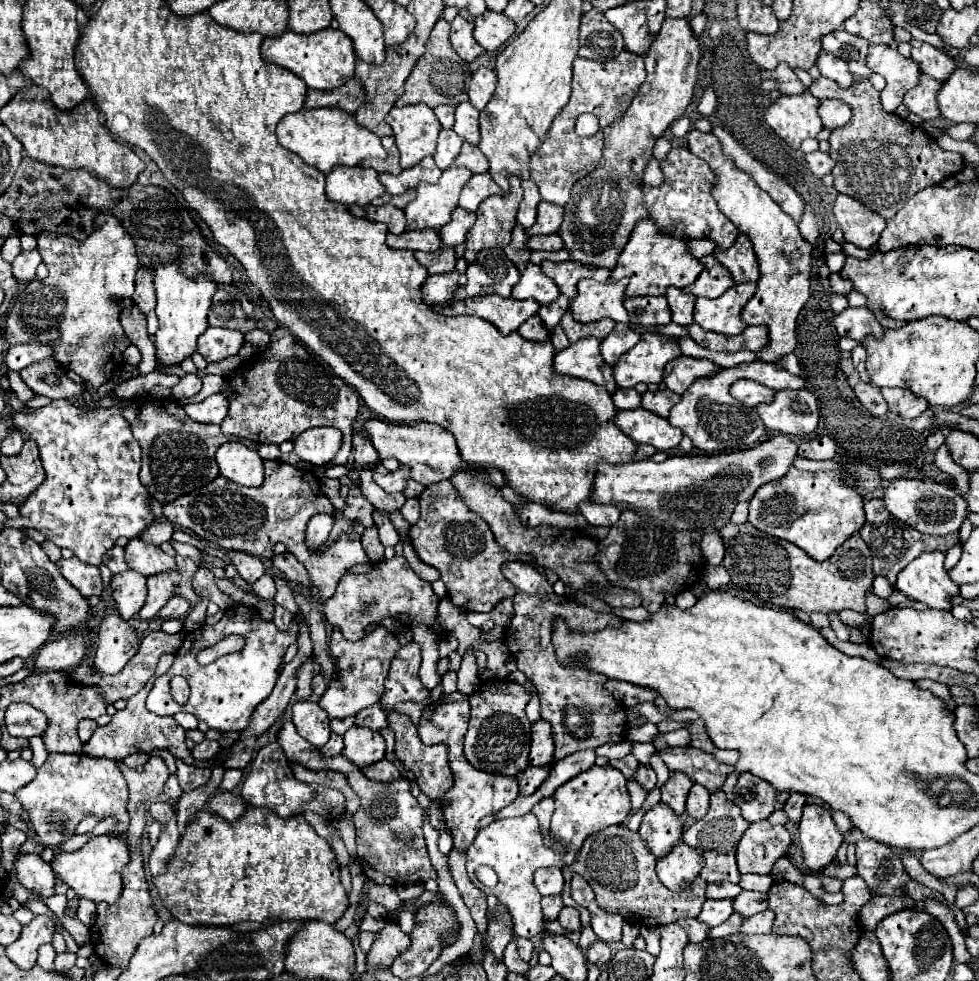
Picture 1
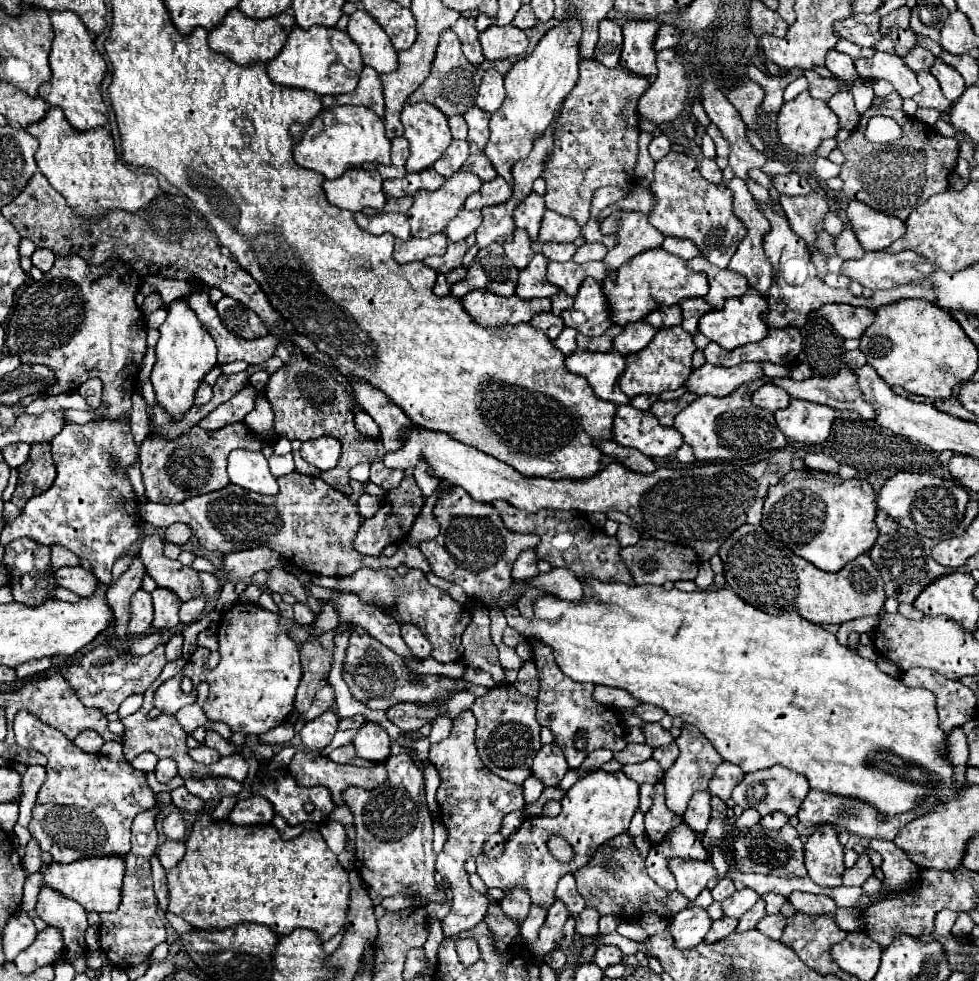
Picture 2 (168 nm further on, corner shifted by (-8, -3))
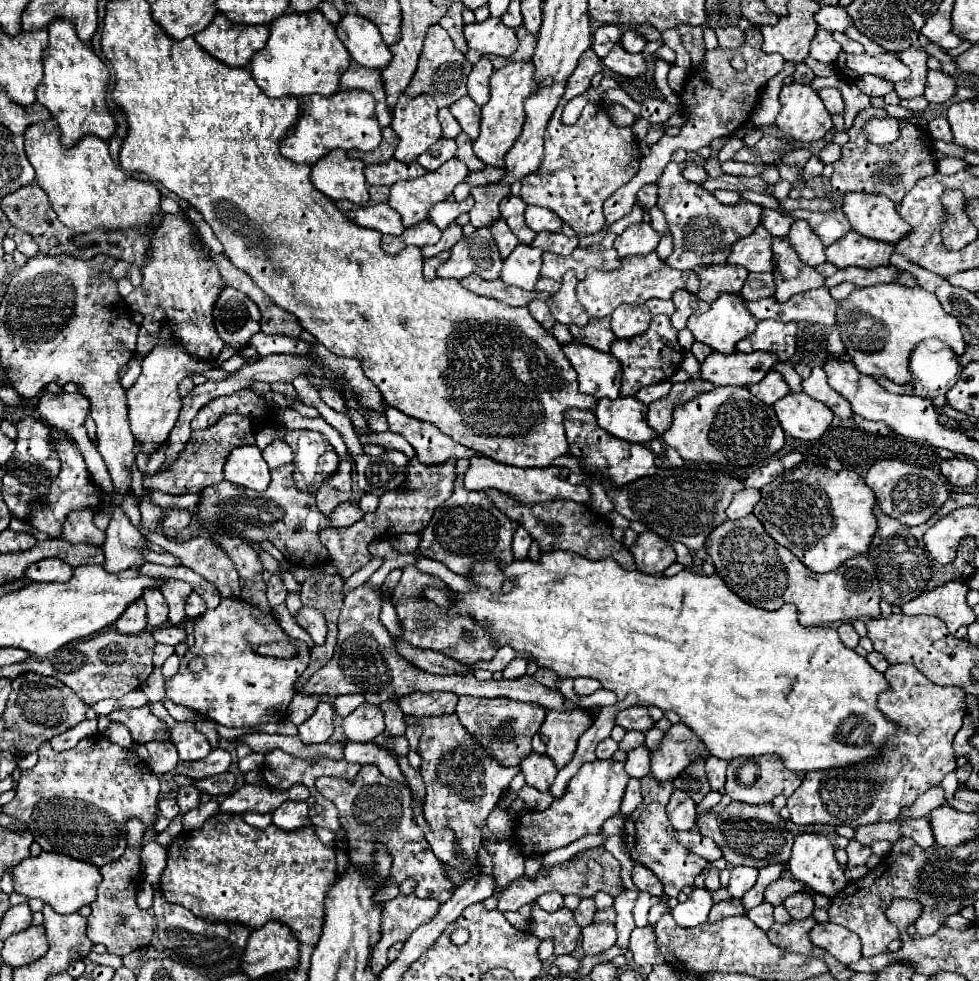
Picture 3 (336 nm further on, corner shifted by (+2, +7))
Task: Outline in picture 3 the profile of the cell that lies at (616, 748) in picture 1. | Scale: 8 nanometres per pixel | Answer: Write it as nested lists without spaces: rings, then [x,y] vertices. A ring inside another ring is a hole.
[[[627,731],[625,737],[619,741],[619,749],[625,751],[625,753],[629,753],[635,747],[641,747],[643,741],[645,741],[645,735],[643,733],[639,733],[639,731]]]

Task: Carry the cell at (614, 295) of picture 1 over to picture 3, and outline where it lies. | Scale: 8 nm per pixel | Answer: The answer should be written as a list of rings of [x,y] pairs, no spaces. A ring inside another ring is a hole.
[[[567,271],[561,281],[561,291],[557,295],[549,297],[549,309],[555,321],[563,325],[577,325],[583,327],[589,321],[589,313],[583,309],[583,305],[577,301],[577,275],[575,271]]]

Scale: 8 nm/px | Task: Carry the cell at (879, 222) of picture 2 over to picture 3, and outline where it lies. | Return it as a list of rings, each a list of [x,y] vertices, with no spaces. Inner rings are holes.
[[[847,193],[843,197],[843,211],[853,227],[853,231],[863,237],[877,241],[899,241],[905,237],[909,225],[897,213],[895,203],[891,203],[883,195],[867,195],[867,193]]]

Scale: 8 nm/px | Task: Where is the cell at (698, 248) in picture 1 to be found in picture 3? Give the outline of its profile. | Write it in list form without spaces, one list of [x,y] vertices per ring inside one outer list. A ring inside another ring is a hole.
[[[653,207],[649,215],[651,215],[651,227],[653,227],[661,237],[667,235],[667,233],[669,233],[669,225],[665,223],[665,215],[663,215],[663,211],[657,209],[657,207]]]

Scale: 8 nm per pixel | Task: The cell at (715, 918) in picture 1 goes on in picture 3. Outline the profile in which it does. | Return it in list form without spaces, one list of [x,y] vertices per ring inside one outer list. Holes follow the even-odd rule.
[[[733,867],[731,869],[731,881],[727,885],[727,893],[733,899],[741,899],[755,885],[757,873],[759,871],[751,869],[751,867]]]

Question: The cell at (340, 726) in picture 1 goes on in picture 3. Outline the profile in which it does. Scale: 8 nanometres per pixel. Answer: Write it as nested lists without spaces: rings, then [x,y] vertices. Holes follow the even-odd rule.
[[[339,695],[339,697],[335,699],[333,707],[335,707],[335,713],[337,713],[339,717],[347,717],[347,715],[349,715],[351,711],[355,711],[361,703],[363,703],[363,697],[359,697],[359,695]]]

